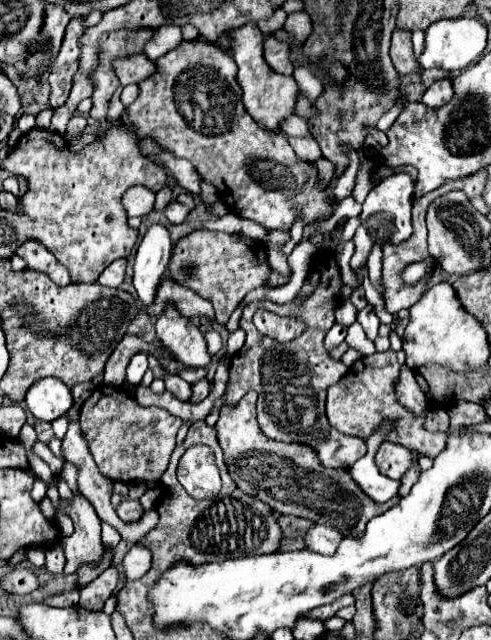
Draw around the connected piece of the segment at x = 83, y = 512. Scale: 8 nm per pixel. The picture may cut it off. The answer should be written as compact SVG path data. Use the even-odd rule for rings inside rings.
M75 494L73 504L61 500L61 508L73 518L75 524L75 534L71 538L63 538L67 559L63 573L72 574L83 564L99 564L103 560L101 520L97 520L89 500Z

